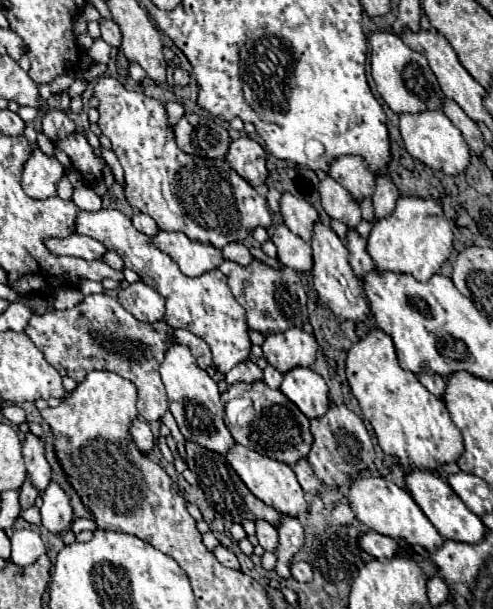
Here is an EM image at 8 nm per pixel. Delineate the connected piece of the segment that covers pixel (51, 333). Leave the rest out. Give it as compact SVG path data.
M106 293L88 295L78 305L66 311L46 311L42 315L32 315L24 333L62 377L72 377L76 383L80 383L84 379L84 373L104 369L130 379L138 387L138 413L148 423L160 421L168 411L168 403L160 403L162 381L158 373L164 353L170 347L168 341L182 341L192 351L200 369L212 367L210 347L198 335L186 329L170 327L166 321L138 321L118 303L116 297L110 297Z

